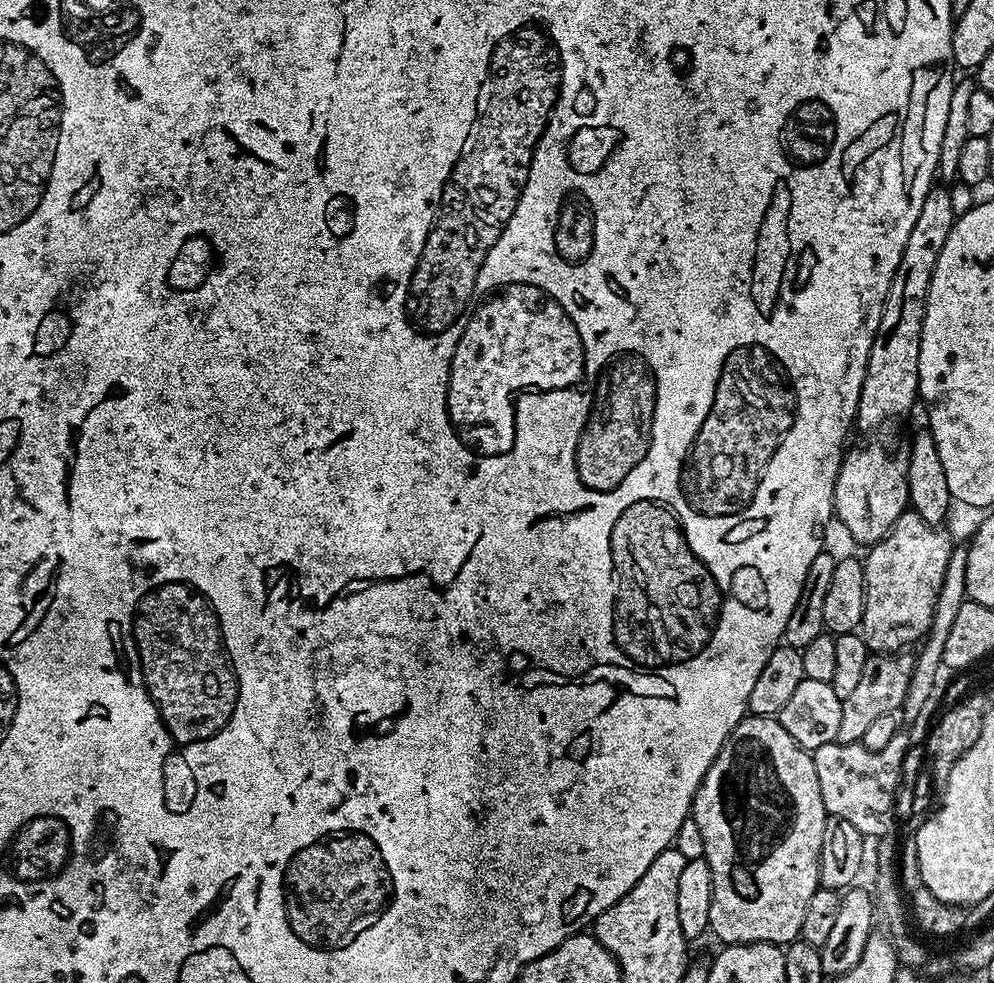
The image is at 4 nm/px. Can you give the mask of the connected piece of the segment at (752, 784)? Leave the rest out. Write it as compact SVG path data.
M751 714L745 715L744 719L737 724L734 731L728 735L728 740L722 746L722 750L714 758L714 762L710 766L710 770L704 776L704 782L700 785L700 789L696 791L695 798L692 799L692 810L690 818L694 822L698 822L698 830L702 830L702 842L704 843L704 859L710 866L710 874L712 875L712 901L710 902L710 922L708 927L711 935L716 935L721 945L727 946L730 944L775 944L777 946L787 946L797 939L802 930L802 917L806 914L806 906L810 903L810 897L816 892L816 889L821 887L820 882L820 851L824 849L824 831L826 830L826 822L829 814L822 806L822 790L818 790L818 774L814 770L814 762L812 761L811 751L802 746L798 746L798 742L794 742L794 738L790 738L790 734L786 734L784 727L780 725L779 719L775 716L754 716Z

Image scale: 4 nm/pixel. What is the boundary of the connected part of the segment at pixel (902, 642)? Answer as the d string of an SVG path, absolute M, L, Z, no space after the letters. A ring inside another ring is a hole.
M903 512L894 526L878 543L867 549L868 557L863 557L864 585L866 586L866 606L862 614L859 631L864 637L869 653L895 654L907 649L907 644L923 641L931 628L935 603L942 589L947 563L954 547L954 540L944 533L940 526L928 524L916 512Z

